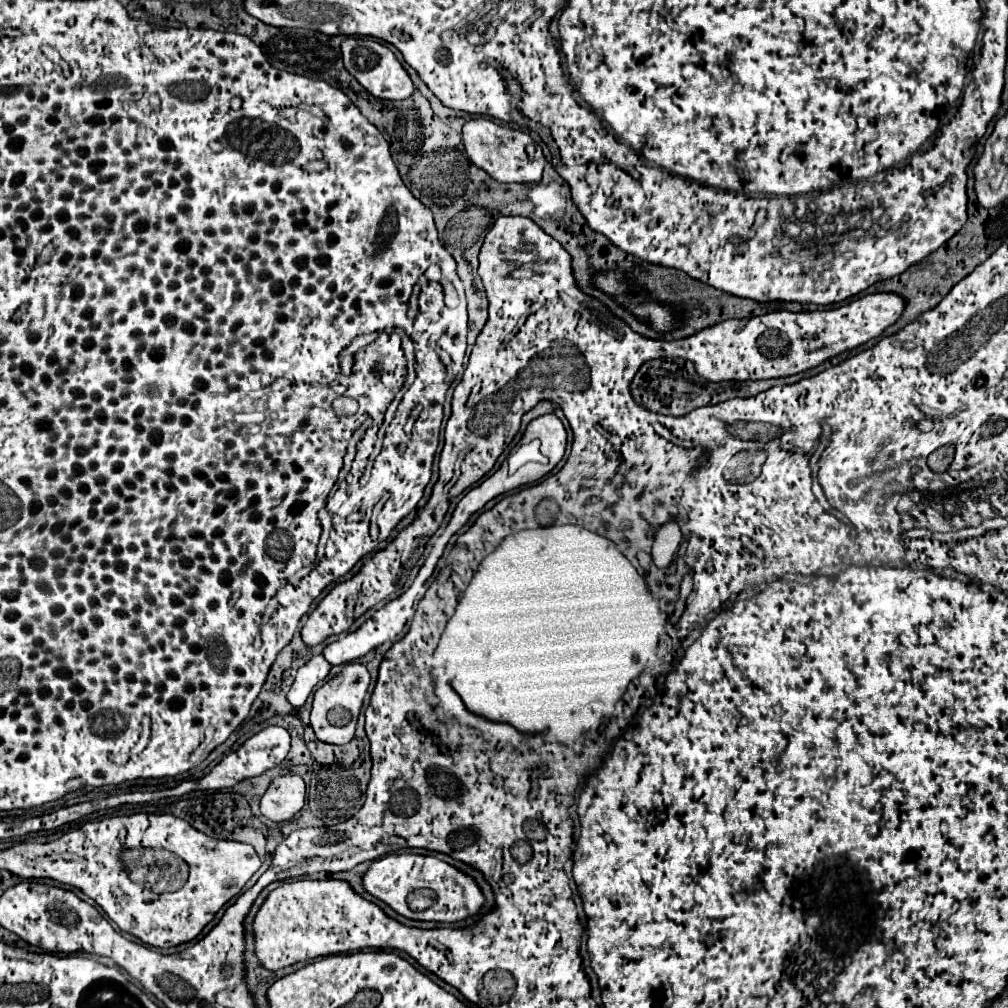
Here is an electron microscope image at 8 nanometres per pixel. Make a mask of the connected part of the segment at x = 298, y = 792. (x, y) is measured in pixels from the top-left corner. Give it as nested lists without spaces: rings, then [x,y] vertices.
[[[298,775],[276,777],[260,801],[260,811],[270,821],[288,821],[304,807],[304,781]]]

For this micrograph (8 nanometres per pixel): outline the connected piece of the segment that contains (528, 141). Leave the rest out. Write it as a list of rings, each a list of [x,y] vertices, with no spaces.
[[[472,119],[464,125],[462,139],[464,139],[468,159],[476,167],[484,169],[492,179],[500,183],[528,183],[528,181],[542,179],[544,155],[540,145],[536,145],[528,133],[498,125],[490,119]]]

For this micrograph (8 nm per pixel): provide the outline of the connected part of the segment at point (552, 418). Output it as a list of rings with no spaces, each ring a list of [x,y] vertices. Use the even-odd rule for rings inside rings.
[[[548,413],[548,415],[536,417],[528,425],[528,429],[536,429],[536,437],[542,441],[540,451],[550,459],[546,473],[552,471],[552,467],[556,467],[556,463],[564,457],[564,451],[566,451],[566,429],[562,421],[554,413]]]

